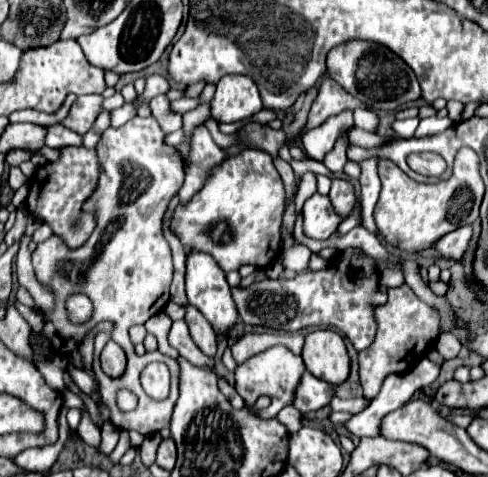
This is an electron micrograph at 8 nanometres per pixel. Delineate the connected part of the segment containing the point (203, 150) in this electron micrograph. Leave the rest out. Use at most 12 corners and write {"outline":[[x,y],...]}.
{"outline":[[206,126],[192,132],[180,202],[188,202],[226,158]]}

